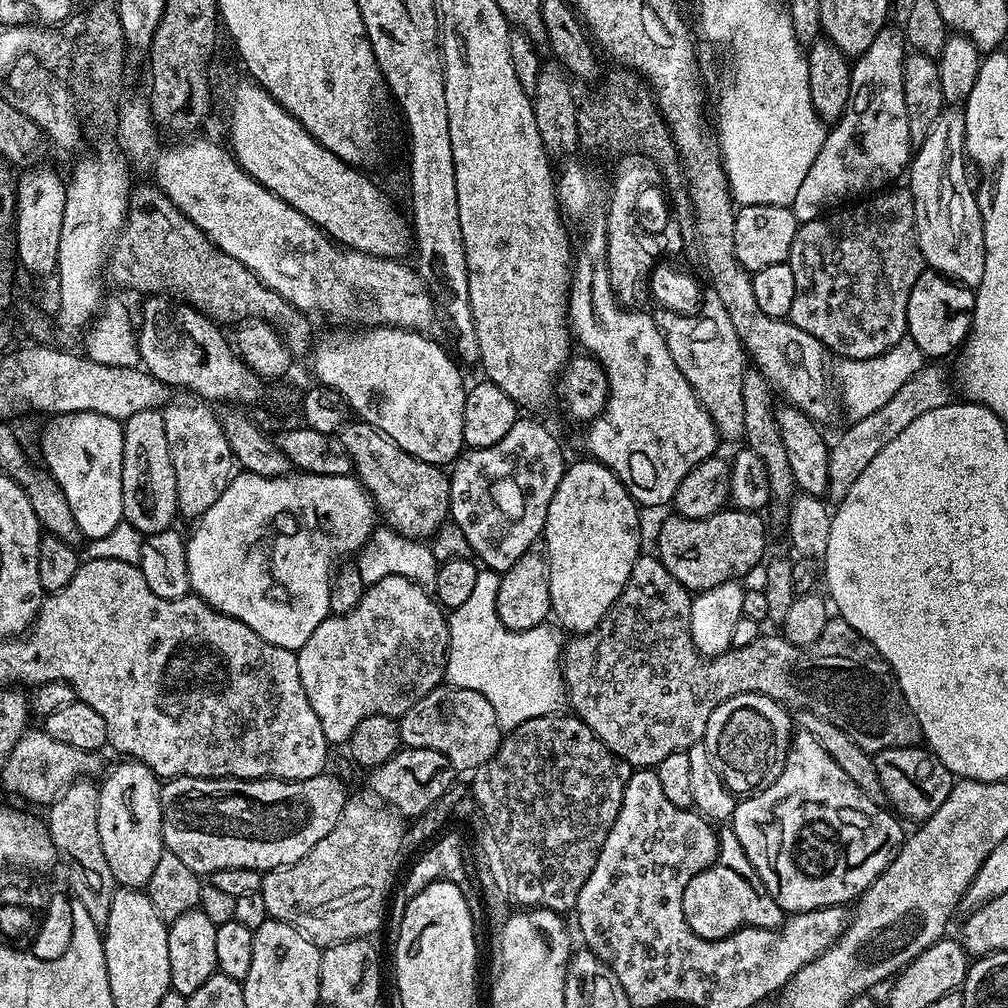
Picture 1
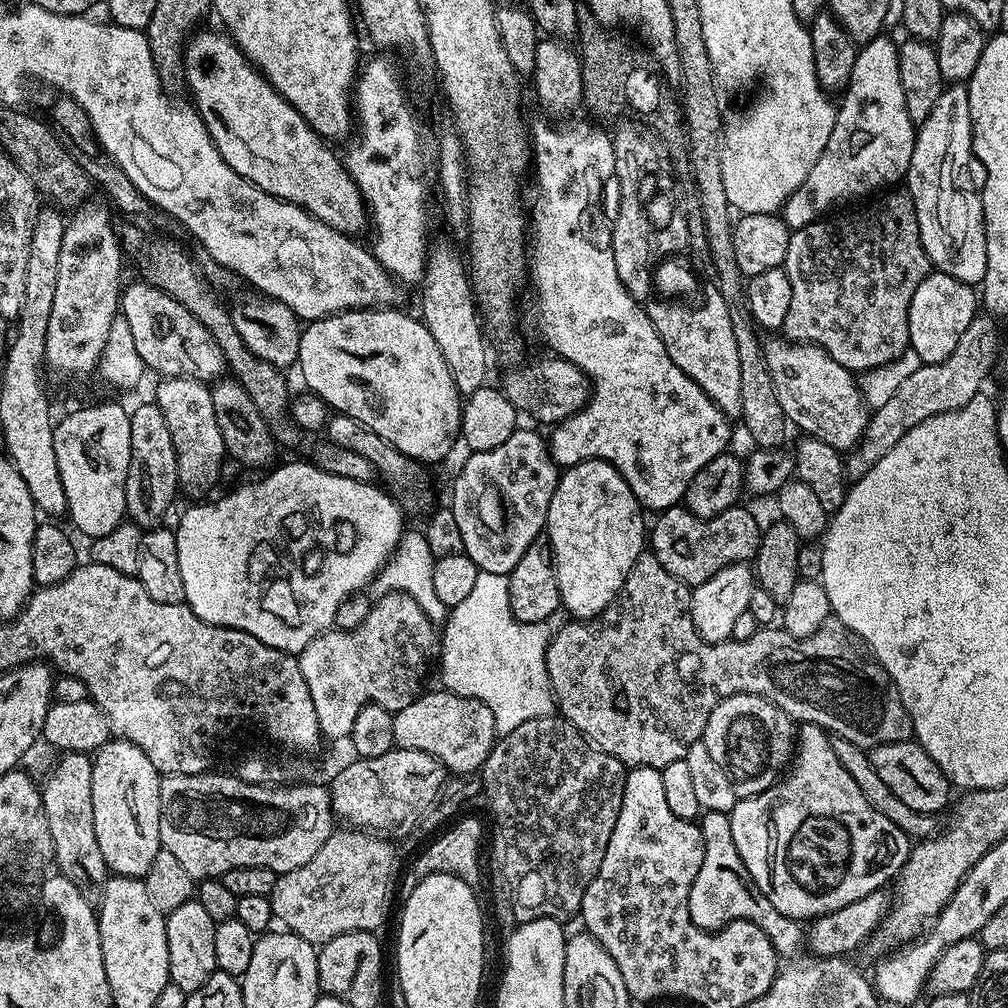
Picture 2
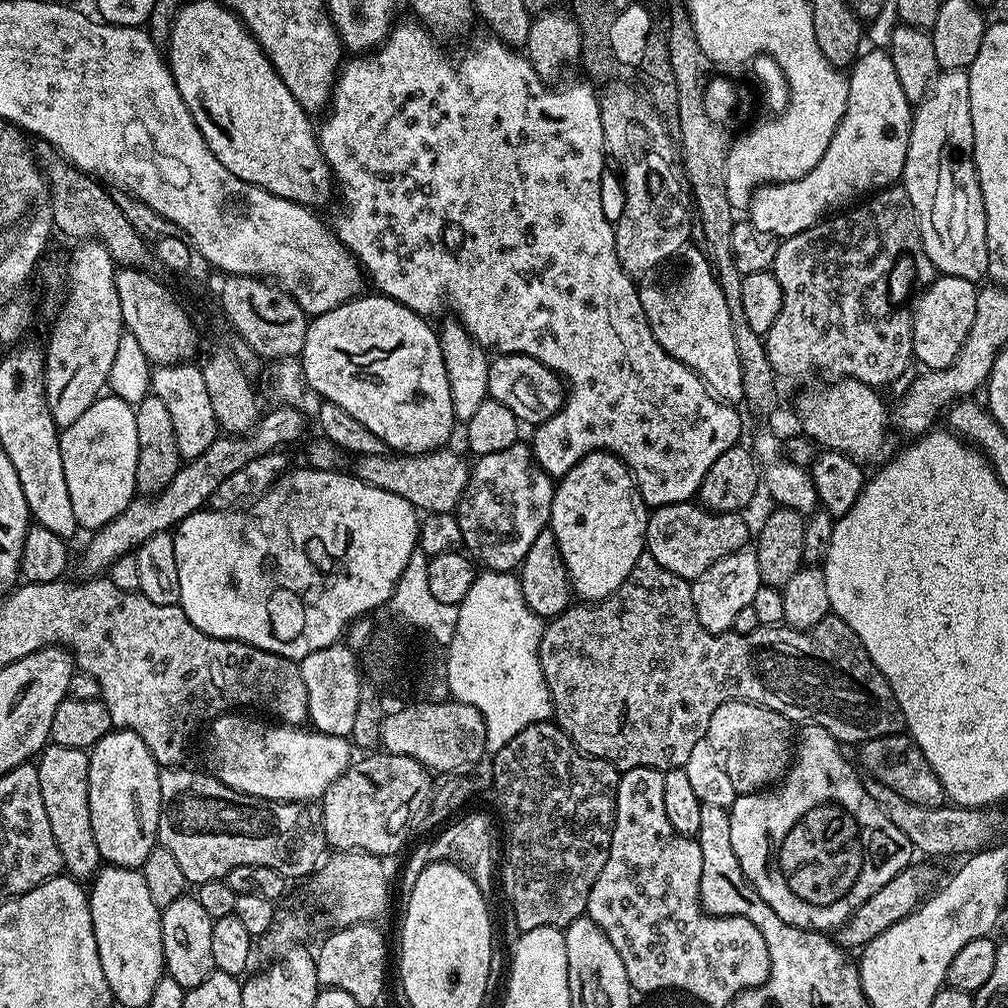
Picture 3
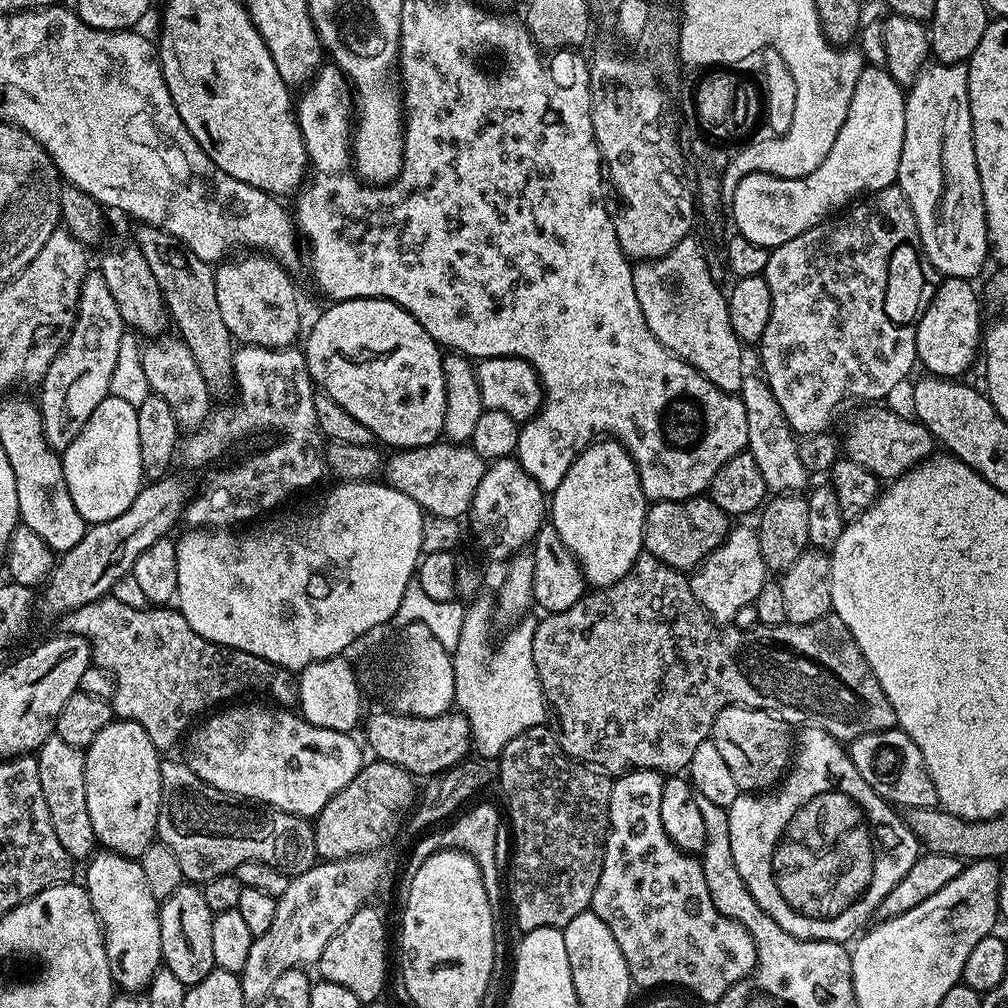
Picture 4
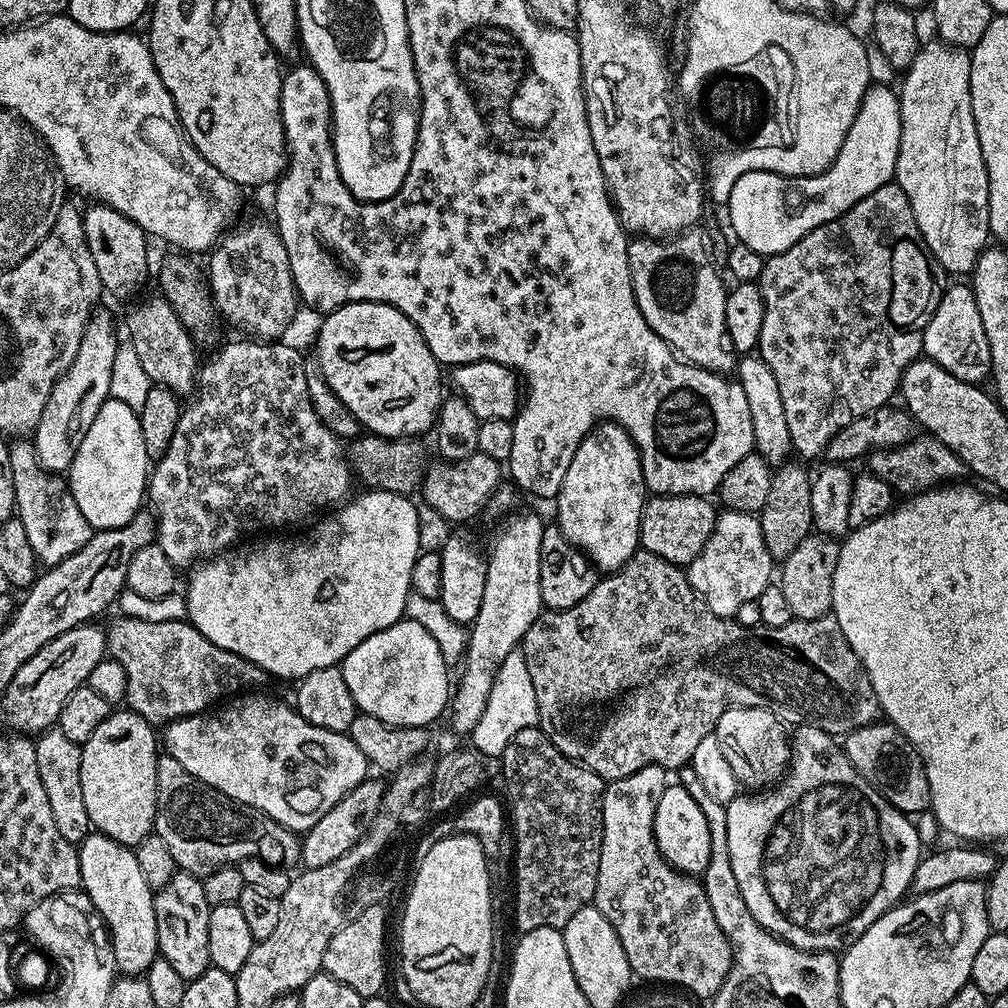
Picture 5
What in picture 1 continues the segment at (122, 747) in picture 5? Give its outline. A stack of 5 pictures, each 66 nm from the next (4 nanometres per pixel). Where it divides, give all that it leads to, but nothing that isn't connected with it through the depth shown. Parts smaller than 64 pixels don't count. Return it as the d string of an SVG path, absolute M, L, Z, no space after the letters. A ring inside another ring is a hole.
M131 758L120 763L124 764L109 767L98 784L98 838L102 838L102 854L106 854L106 866L110 866L117 885L143 889L166 850L160 805L162 784L145 764Z

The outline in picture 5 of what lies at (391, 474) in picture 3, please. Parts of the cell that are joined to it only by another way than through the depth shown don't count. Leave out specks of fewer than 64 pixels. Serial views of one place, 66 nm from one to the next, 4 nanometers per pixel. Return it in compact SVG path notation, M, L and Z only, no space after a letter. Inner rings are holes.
M476 452L464 461L433 461L424 474L420 487L423 503L440 512L450 524L464 524L470 521L488 504L492 495L501 485L504 476L501 461L489 458L486 454Z

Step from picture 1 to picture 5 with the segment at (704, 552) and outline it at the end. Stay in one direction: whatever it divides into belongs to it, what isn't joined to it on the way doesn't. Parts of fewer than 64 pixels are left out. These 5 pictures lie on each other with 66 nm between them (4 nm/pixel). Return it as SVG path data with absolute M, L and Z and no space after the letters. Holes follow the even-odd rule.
M653 495L645 499L640 523L640 548L658 554L658 558L666 558L666 562L671 564L686 566L702 554L702 546L706 546L714 530L718 508L712 502L703 496Z

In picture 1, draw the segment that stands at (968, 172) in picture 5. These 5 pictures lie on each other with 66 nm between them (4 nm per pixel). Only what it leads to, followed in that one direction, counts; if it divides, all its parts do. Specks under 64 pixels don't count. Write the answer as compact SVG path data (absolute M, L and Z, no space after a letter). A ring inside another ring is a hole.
M956 106L945 107L930 134L926 134L926 142L911 157L910 191L916 203L916 237L925 265L975 290L982 282L984 269L984 227L973 181L968 181L965 134L963 111Z

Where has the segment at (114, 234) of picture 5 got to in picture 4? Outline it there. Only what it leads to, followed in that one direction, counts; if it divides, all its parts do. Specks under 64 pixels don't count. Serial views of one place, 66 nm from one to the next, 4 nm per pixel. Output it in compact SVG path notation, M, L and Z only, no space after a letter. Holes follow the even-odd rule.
M127 242L121 248L106 249L100 256L98 270L102 278L106 278L106 287L110 289L114 302L118 302L118 314L122 314L125 325L133 333L144 338L155 338L169 331L170 317L163 294L160 293L158 282L155 281L142 250L134 243Z

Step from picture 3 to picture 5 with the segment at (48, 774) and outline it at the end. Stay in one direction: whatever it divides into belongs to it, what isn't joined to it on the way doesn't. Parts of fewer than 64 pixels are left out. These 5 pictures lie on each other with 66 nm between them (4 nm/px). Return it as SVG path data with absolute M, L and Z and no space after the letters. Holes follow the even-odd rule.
M59 726L39 733L34 743L38 754L38 774L42 774L42 786L46 790L46 798L50 801L50 810L54 813L54 826L58 826L58 834L62 834L66 842L79 846L92 828L82 799L81 745L70 742L70 738L62 734Z

